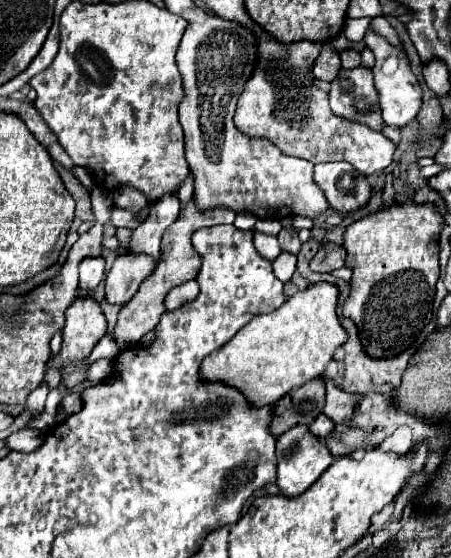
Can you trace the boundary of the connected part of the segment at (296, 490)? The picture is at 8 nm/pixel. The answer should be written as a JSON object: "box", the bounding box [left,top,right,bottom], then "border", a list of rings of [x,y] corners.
{"box":[277,425,333,497],"border":[[[295,425],[295,429],[289,429],[277,437],[277,487],[287,497],[297,497],[309,489],[331,463],[333,455],[327,445],[305,425]]]}

